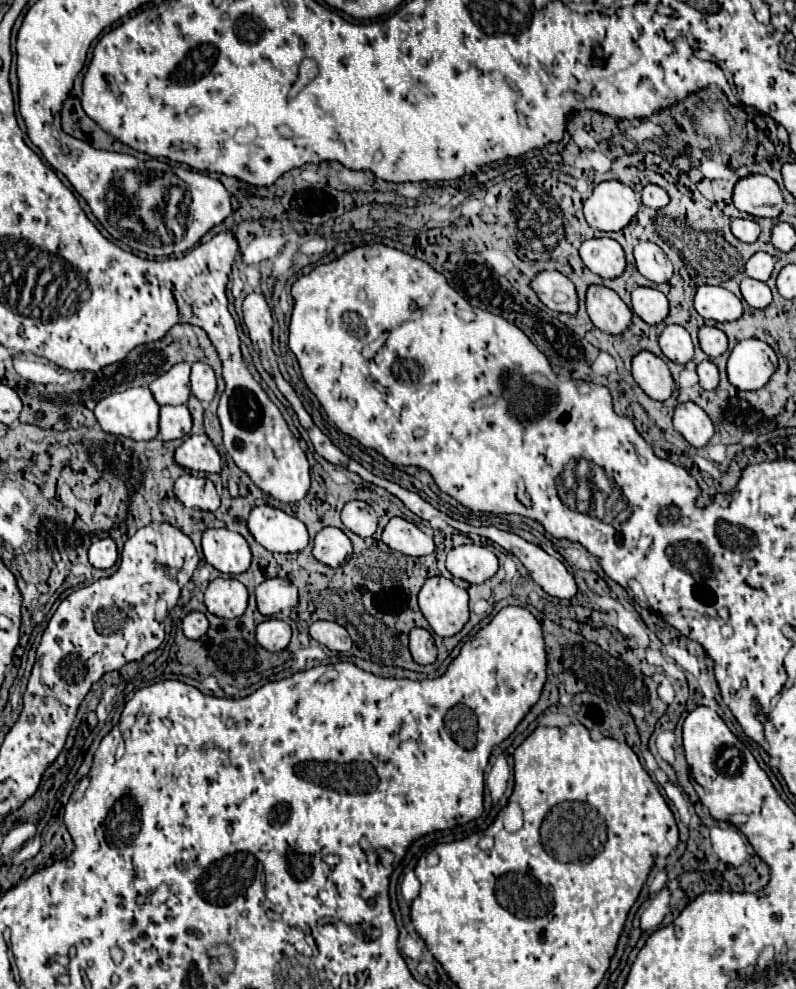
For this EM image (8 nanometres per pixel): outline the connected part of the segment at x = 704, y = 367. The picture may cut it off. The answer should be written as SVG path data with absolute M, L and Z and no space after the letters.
M710 359L698 363L696 373L698 373L698 377L700 377L700 385L702 385L704 389L710 391L712 387L716 387L716 383L718 383L718 369L716 369L716 365L714 365Z

